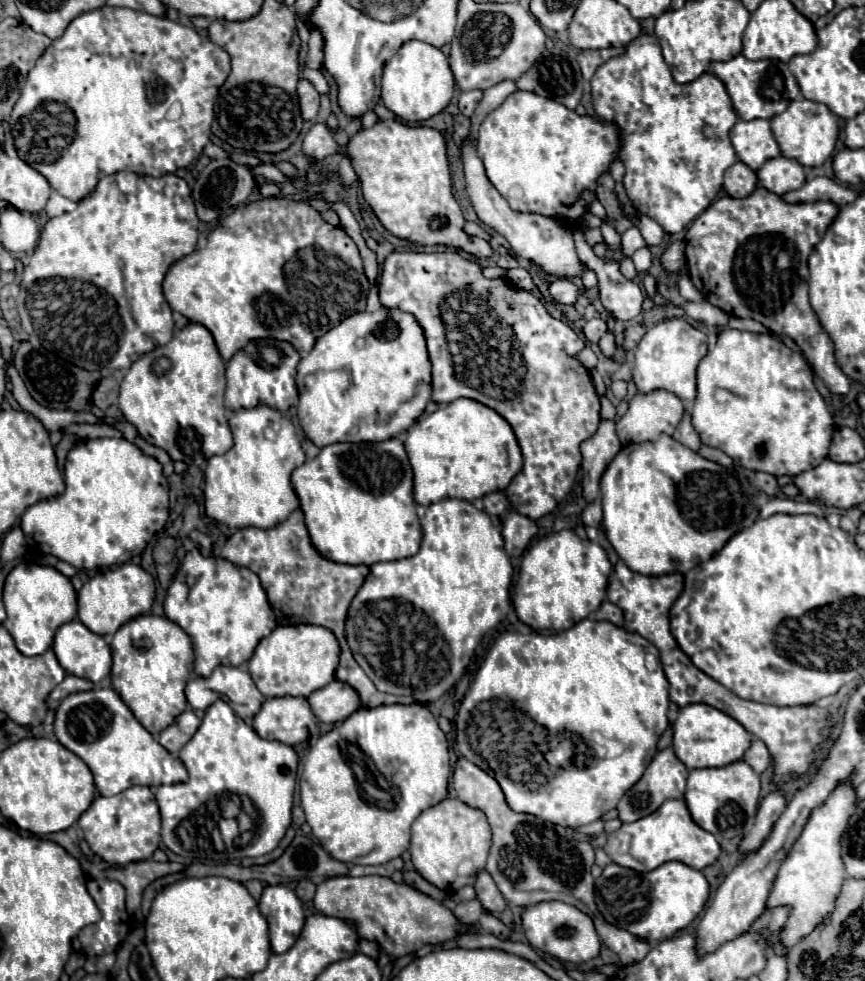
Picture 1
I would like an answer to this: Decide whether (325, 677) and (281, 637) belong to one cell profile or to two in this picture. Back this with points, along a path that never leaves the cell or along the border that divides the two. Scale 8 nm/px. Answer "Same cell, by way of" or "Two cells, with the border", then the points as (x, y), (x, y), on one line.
Same cell, by way of (297, 667), (282, 645)

